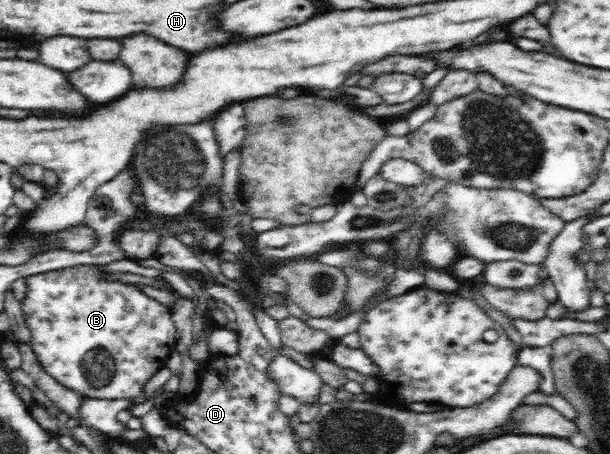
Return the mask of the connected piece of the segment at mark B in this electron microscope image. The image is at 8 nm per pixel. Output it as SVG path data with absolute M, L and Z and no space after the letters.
M79 265L25 277L25 284L28 289L25 298L22 300L22 314L24 322L30 330L31 339L29 343L32 345L37 360L41 363L41 367L65 388L81 394L85 399L113 400L132 398L132 400L138 400L138 404L141 406L145 382L164 367L164 361L175 349L175 323L171 319L171 310L163 303L139 292L135 285L105 281L101 279L101 275L95 265Z

